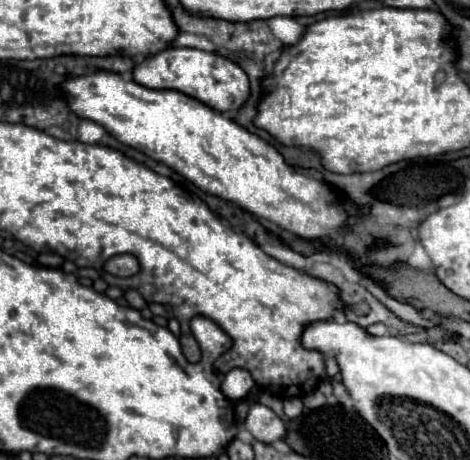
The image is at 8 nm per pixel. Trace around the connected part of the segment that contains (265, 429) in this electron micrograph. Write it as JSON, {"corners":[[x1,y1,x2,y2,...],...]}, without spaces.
{"corners":[[255,403,249,409,245,427,261,443,275,443,287,435,283,421,269,407,265,407,261,403]]}

